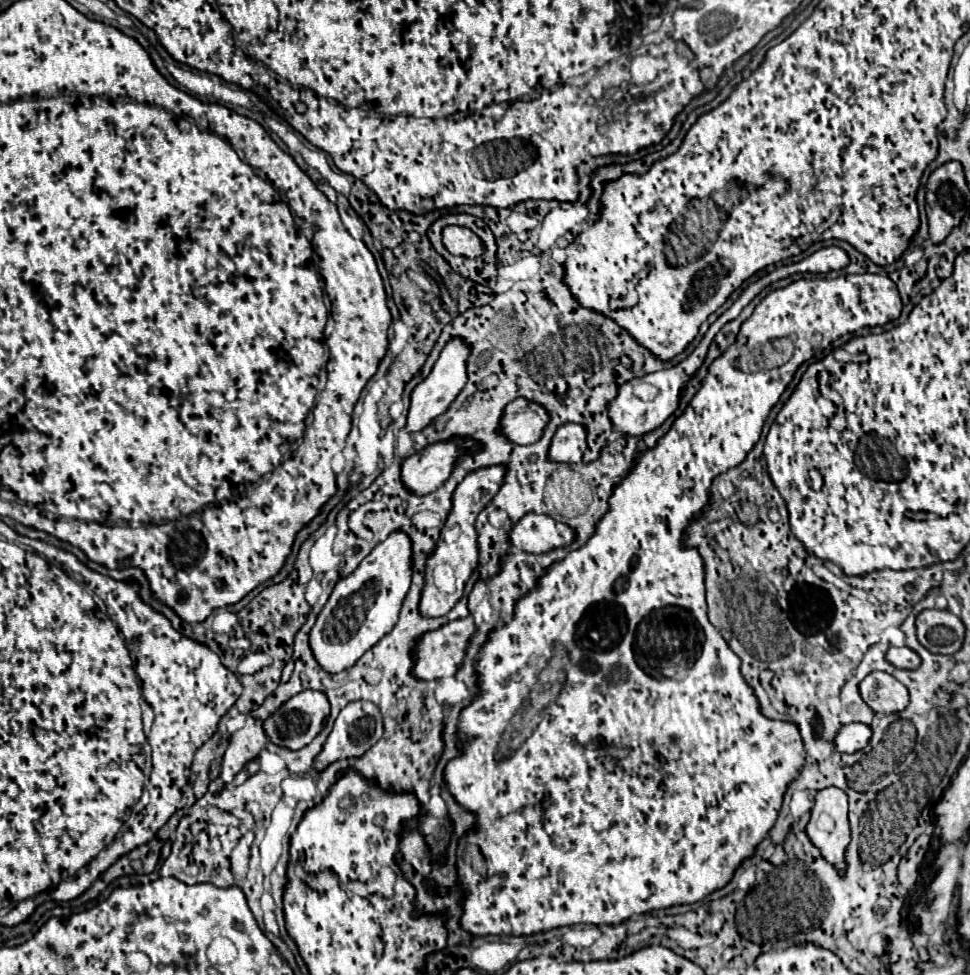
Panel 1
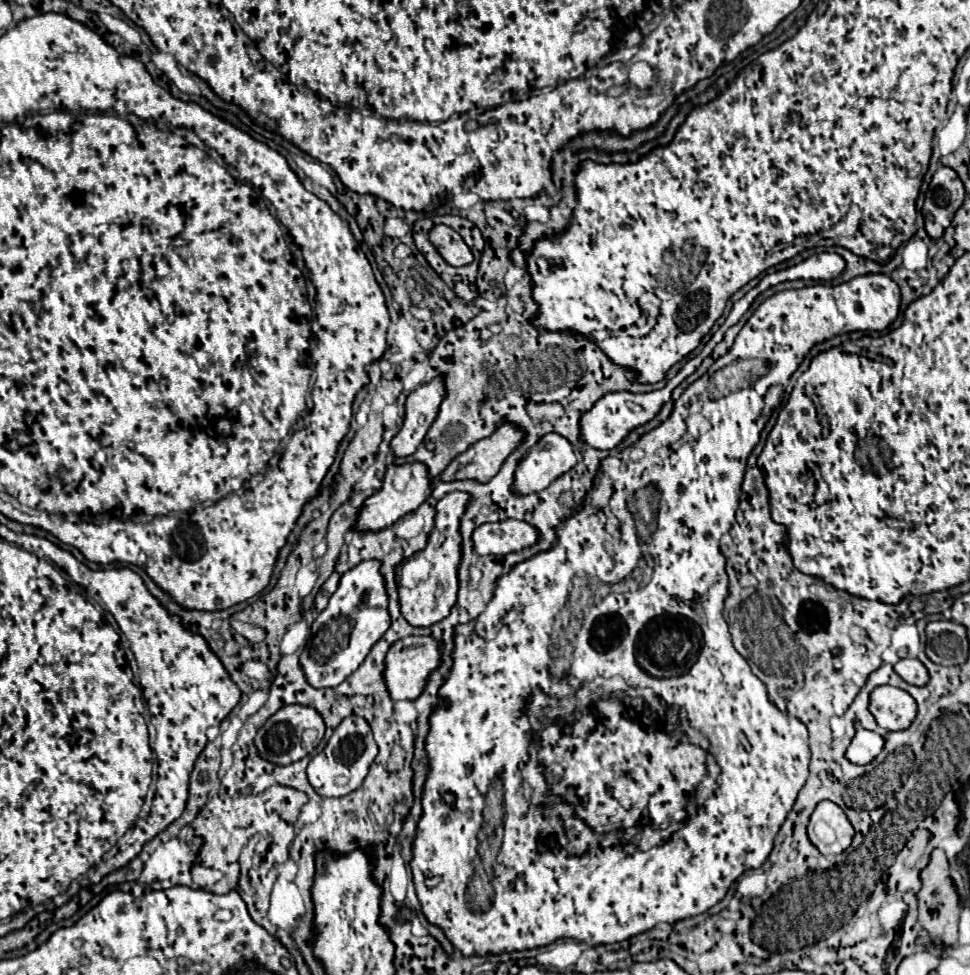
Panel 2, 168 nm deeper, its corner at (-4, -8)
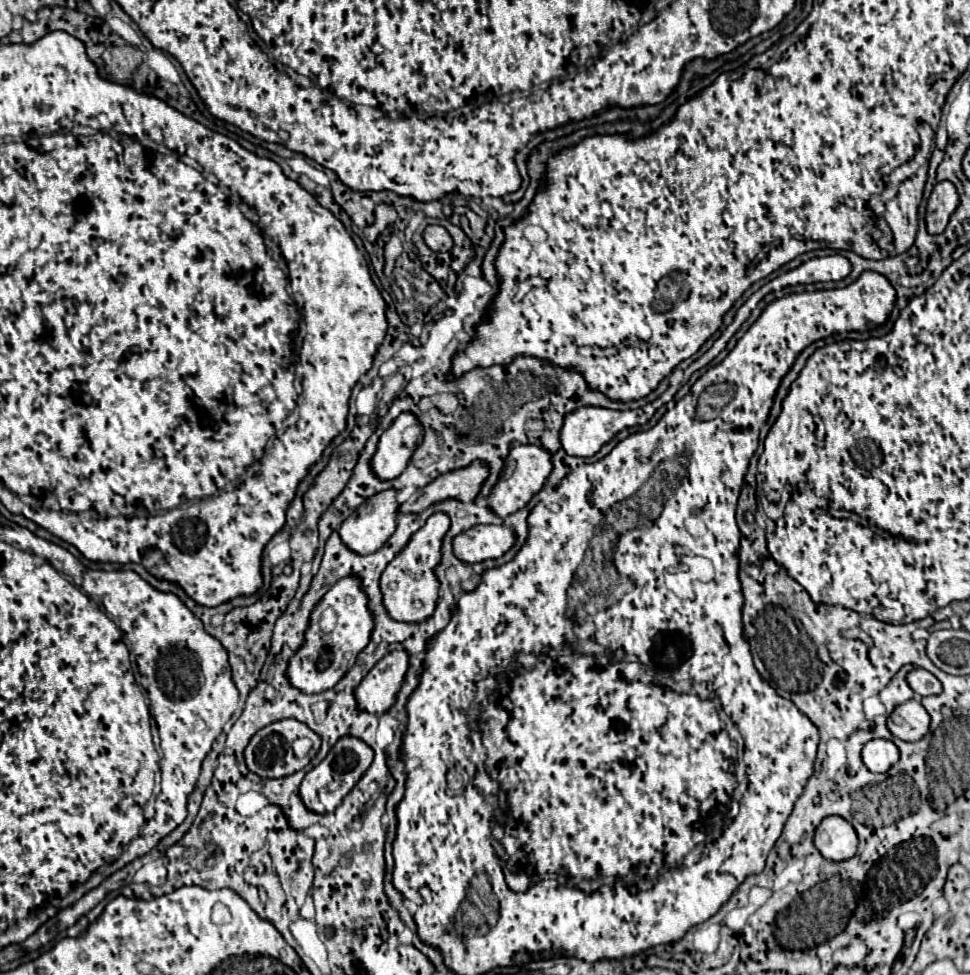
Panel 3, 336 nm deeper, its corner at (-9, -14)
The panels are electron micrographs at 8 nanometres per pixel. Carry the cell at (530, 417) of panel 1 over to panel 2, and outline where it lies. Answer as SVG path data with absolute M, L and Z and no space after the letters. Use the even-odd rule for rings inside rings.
M503 420L493 432L493 436L469 446L447 466L447 470L439 478L443 480L473 478L479 482L487 482L499 472L505 458L515 448L521 446L521 440L525 440L525 432L521 432L517 424L509 424L507 420Z

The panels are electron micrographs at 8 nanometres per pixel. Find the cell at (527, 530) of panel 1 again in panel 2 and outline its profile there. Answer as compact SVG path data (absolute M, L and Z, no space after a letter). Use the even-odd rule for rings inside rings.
M503 520L493 524L483 524L473 532L475 552L505 556L509 552L521 552L531 548L539 540L539 530L529 522L519 520Z

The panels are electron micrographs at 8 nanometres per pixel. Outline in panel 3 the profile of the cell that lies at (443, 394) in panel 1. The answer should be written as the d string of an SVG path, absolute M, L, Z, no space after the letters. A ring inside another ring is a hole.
M400 414L378 440L376 454L370 460L372 472L380 480L394 480L408 464L412 452L422 440L422 426L414 414Z

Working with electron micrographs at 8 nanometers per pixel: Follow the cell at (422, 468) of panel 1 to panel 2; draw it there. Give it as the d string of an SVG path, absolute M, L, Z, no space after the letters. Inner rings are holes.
M413 462L413 464L411 464L411 480L407 482L407 486L405 486L403 490L397 490L395 484L393 484L395 470L397 470L395 464L387 466L385 484L383 484L383 488L381 488L377 494L373 494L371 498L365 500L357 528L361 528L361 530L383 530L383 528L395 524L401 516L405 516L405 514L417 510L417 508L431 496L431 492L433 492L433 482L431 482L431 474L429 474L429 470L425 468L425 464L421 464L421 462Z

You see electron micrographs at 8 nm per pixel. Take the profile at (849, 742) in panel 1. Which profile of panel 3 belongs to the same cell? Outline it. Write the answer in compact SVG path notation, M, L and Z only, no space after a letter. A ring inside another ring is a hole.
M870 740L862 748L862 760L870 772L886 772L898 758L900 752L892 740Z

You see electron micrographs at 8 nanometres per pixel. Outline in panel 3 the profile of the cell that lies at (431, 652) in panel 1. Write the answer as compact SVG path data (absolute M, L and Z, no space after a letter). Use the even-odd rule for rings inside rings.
M394 650L376 662L366 678L362 678L362 682L354 688L358 710L366 710L370 714L384 714L390 710L390 706L396 702L406 670L408 652L404 650Z

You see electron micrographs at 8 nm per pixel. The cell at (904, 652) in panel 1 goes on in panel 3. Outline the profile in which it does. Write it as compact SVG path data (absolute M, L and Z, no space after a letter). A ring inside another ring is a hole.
M914 668L908 674L908 684L920 696L932 696L932 694L940 694L942 692L940 680L934 674L930 674L928 670L924 670L924 668Z

